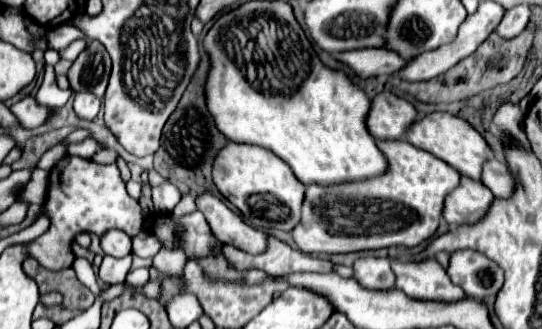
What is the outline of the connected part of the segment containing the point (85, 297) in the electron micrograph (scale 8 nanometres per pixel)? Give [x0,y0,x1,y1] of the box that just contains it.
[22,256,92,310]

